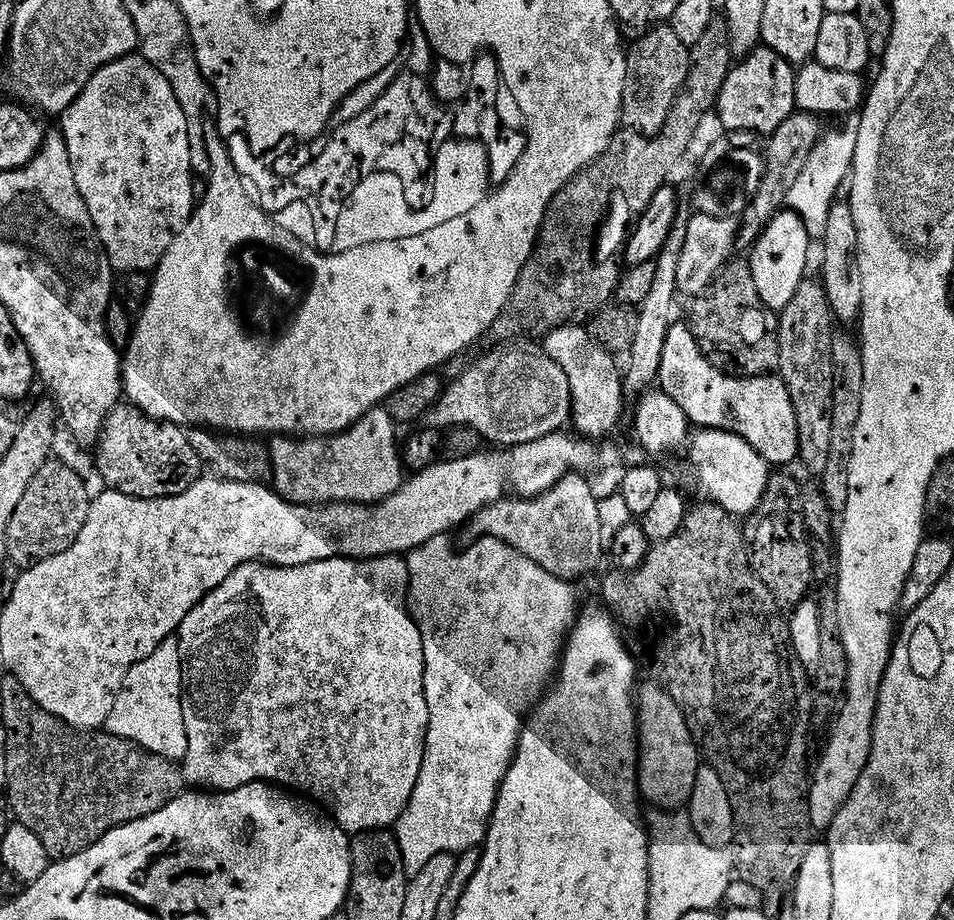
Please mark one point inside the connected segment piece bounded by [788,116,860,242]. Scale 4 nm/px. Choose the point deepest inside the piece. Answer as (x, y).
(830, 166)

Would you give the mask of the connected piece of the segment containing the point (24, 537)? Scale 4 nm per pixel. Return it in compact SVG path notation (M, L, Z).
M46 463L34 475L33 482L27 487L26 494L10 521L9 561L20 564L19 566L28 566L38 560L54 558L54 554L62 554L62 550L70 550L70 546L86 526L92 501L93 497L88 496L83 478L70 465Z

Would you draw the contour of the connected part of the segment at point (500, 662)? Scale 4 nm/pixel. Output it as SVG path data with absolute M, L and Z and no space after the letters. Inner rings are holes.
M485 536L456 556L450 541L432 540L407 557L410 607L424 643L424 693L430 710L422 774L400 821L394 825L409 877L416 876L438 854L459 854L483 845L500 787L516 757L520 733L532 709L553 687L564 645L578 619L575 587L542 570L512 545Z

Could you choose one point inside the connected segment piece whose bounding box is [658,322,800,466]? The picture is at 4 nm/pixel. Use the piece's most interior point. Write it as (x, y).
(759, 409)

